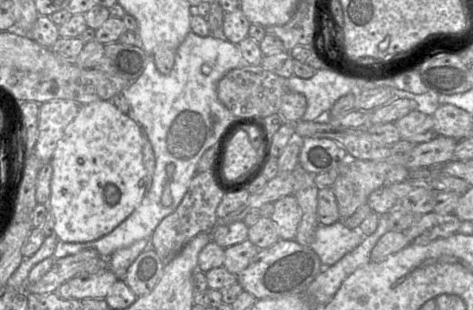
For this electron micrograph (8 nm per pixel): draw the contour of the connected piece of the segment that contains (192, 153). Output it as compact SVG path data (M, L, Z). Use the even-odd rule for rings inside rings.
M190 31L175 53L173 69L169 74L158 71L153 55L147 55L146 65L140 76L131 82L122 94L130 105L131 117L141 126L151 142L155 156L155 170L152 183L139 206L121 224L107 235L90 242L70 243L58 241L53 253L54 259L76 254L84 249L95 249L101 257L108 258L109 269L118 279L123 279L136 257L150 246L150 237L159 223L173 213L182 201L201 156L216 144L225 127L234 116L217 96L219 81L231 70L249 65L236 44L212 36L200 37Z

